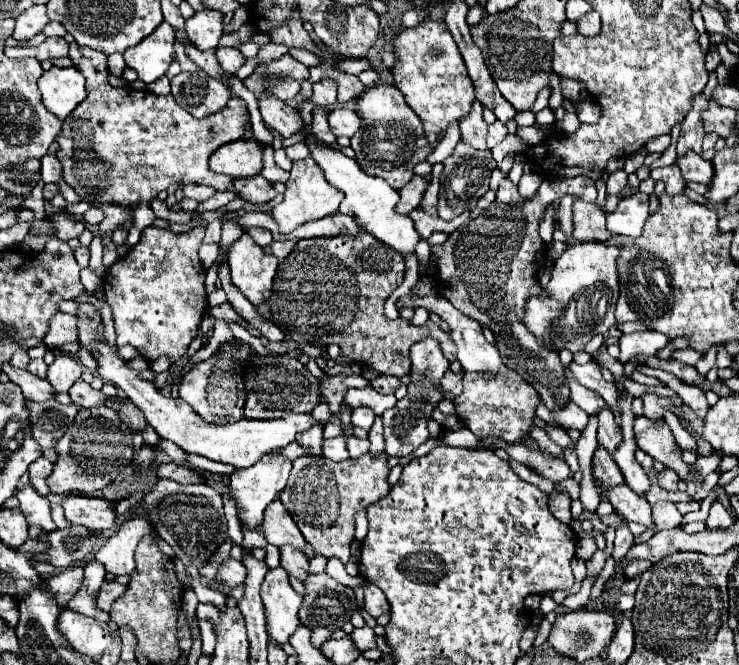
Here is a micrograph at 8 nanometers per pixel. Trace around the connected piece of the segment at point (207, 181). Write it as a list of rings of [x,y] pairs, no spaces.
[[[70,43],[68,57],[86,77],[88,97],[62,123],[56,157],[62,163],[64,181],[82,201],[96,207],[118,205],[130,211],[132,229],[126,247],[118,249],[120,255],[138,243],[144,227],[152,225],[154,213],[150,203],[170,183],[210,185],[216,191],[232,191],[240,199],[232,179],[210,171],[208,159],[224,143],[244,137],[250,123],[250,111],[244,99],[232,97],[222,111],[196,119],[178,107],[172,95],[160,97],[132,87],[112,87],[106,77],[106,55],[90,47]]]

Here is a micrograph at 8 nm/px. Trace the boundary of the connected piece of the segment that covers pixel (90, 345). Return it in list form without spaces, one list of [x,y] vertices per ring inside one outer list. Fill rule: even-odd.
[[[88,293],[80,295],[74,299],[78,303],[78,335],[80,335],[80,345],[86,347],[96,361],[100,363],[98,367],[98,375],[102,377],[104,383],[114,383],[118,389],[122,389],[122,393],[144,413],[146,421],[150,427],[156,429],[156,433],[162,439],[170,439],[172,443],[176,443],[178,447],[182,447],[188,453],[198,453],[204,455],[212,461],[220,461],[220,463],[230,463],[238,469],[250,467],[254,463],[258,463],[258,459],[262,459],[262,455],[268,455],[276,449],[286,447],[288,443],[292,443],[296,439],[296,435],[300,431],[306,431],[314,425],[324,425],[318,423],[312,413],[298,413],[298,415],[288,415],[282,419],[272,419],[272,421],[248,421],[242,419],[238,423],[230,423],[230,425],[214,425],[214,423],[206,423],[202,417],[198,417],[192,407],[186,407],[186,403],[182,399],[174,399],[174,397],[164,397],[158,393],[158,389],[150,383],[138,377],[136,371],[128,369],[124,365],[124,359],[118,355],[118,349],[112,349],[106,345],[106,341],[96,343],[96,335],[98,335],[98,325],[100,325],[100,313],[90,305],[88,301]]]

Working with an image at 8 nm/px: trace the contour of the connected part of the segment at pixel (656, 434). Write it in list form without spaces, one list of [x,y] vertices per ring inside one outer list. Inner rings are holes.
[[[646,415],[636,417],[634,435],[636,435],[636,445],[642,451],[652,455],[656,461],[664,463],[666,467],[678,471],[680,479],[692,481],[698,477],[696,467],[682,459],[682,449],[678,447],[676,439],[664,419],[658,419],[658,423],[650,423],[650,419],[646,419]]]

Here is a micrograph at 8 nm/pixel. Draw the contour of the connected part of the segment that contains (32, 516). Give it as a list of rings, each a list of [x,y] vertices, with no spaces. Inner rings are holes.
[[[30,485],[16,491],[16,497],[20,501],[20,511],[28,519],[28,525],[40,525],[42,531],[54,531],[56,525],[50,519],[50,501],[38,491],[34,491]]]

